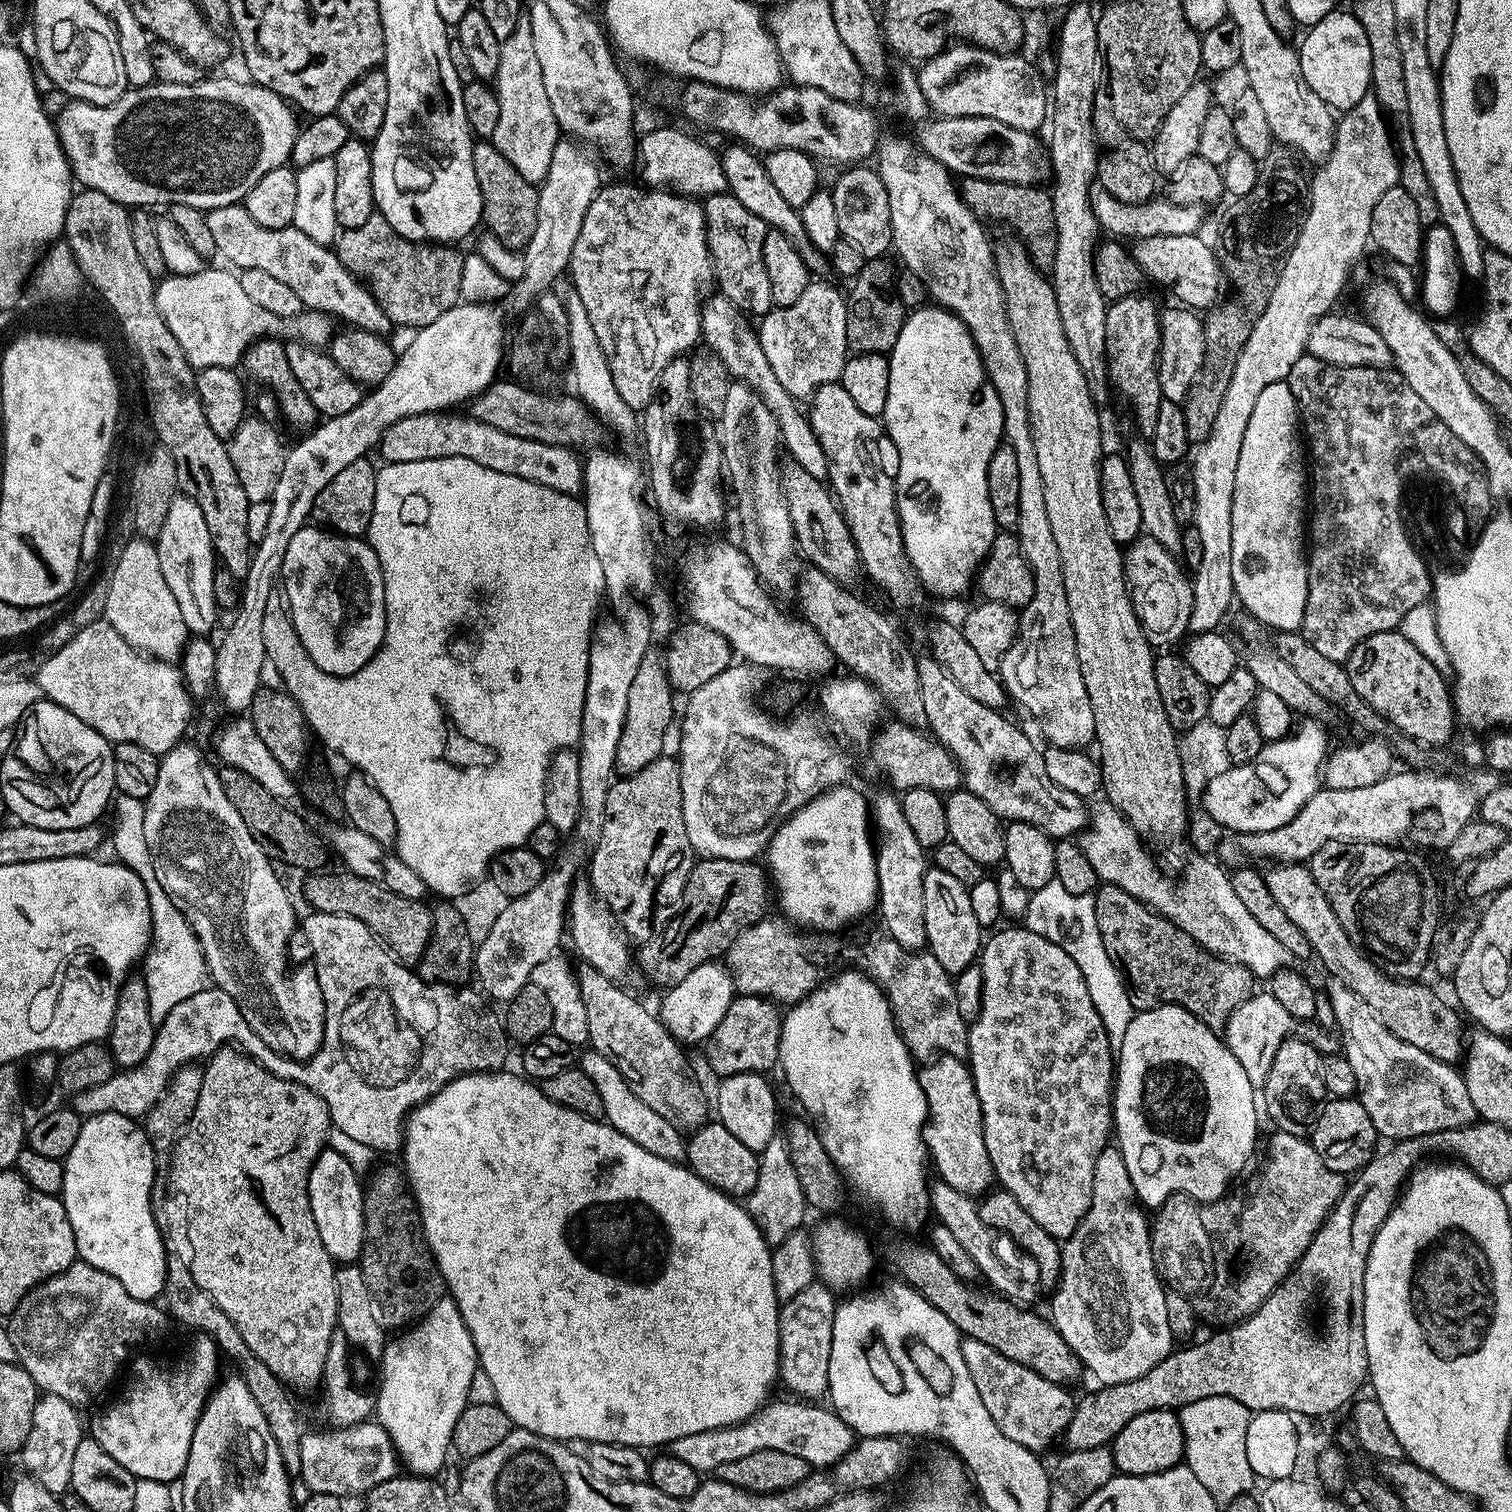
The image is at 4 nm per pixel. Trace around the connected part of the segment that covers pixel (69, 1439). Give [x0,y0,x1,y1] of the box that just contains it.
[19,1394,86,1494]

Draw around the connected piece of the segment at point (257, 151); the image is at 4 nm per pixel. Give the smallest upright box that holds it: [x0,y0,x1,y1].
[54,78,298,214]

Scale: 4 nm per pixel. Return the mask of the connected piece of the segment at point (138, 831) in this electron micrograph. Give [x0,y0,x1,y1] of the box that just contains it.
[110,795,210,1026]

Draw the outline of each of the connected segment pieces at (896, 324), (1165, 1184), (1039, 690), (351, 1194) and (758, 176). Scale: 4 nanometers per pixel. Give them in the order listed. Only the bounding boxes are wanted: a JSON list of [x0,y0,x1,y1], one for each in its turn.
[[846,259,906,354],[1112,1002,1258,1210],[878,135,1096,749],[308,1146,364,1266],[719,142,830,274]]

